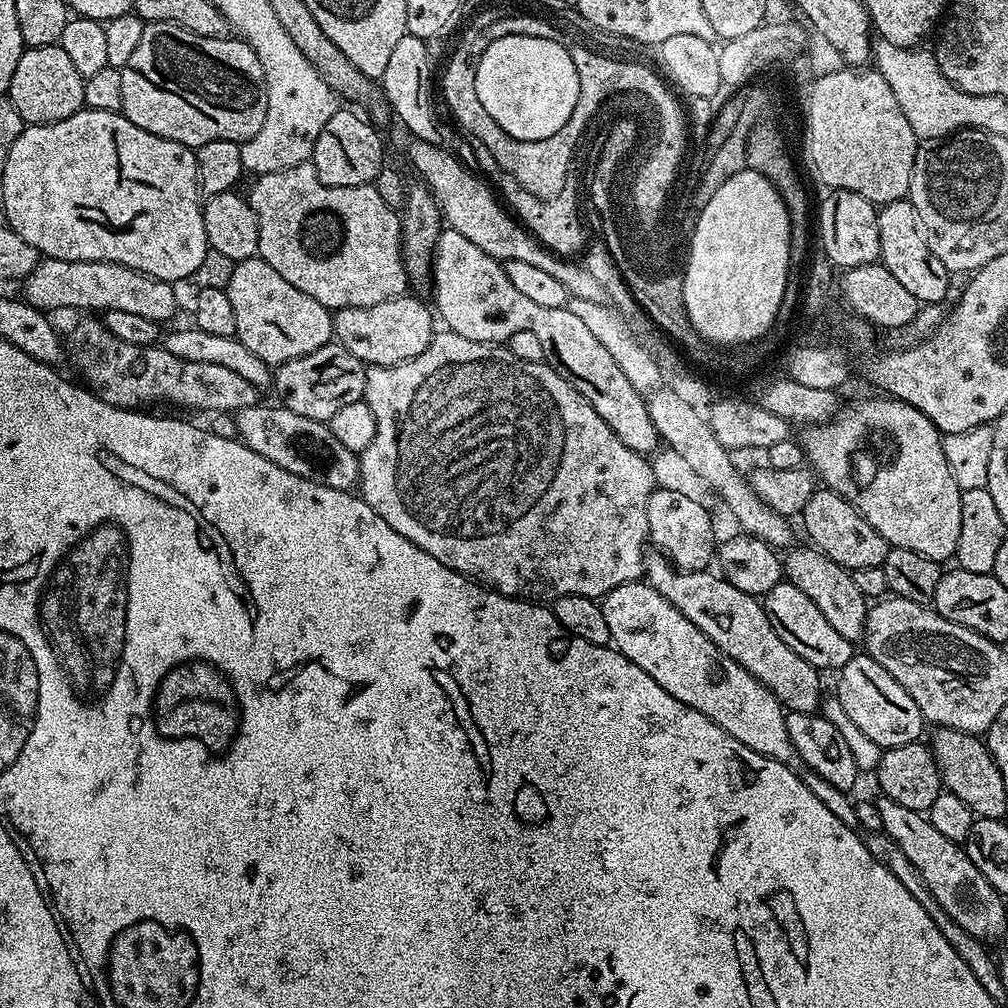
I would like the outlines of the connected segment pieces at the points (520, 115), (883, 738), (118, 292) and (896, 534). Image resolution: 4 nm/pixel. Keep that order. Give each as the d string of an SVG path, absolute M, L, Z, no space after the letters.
M508 36L491 41L478 65L478 99L490 117L514 138L538 140L556 134L574 113L578 73L559 39Z
M854 654L839 670L834 698L846 710L846 714L873 742L885 748L897 748L917 743L926 729L926 721L918 710L918 702L902 690L900 683L874 658L867 654Z
M41 259L38 266L22 281L22 298L35 308L52 314L55 308L89 308L89 313L103 314L110 310L123 310L165 322L176 312L176 292L167 280L159 280L115 264L109 260L50 260Z
M880 399L884 400L860 400L857 404L850 405L849 408L848 405L841 407L840 411L827 424L813 424L805 427L802 445L807 463L810 465L811 471L818 477L819 483L832 492L844 496L846 502L850 502L856 507L856 511L864 517L866 522L870 522L870 526L874 526L874 530L878 530L878 534L882 534L882 538L888 540L891 547L914 550L931 560L951 561L958 550L958 534L962 534L962 502L960 501L962 489L958 486L958 482L954 482L954 474L950 474L950 466L946 462L944 453L942 434L936 429L934 422L930 422L930 418L926 418L926 414L922 414L914 406L901 400Z

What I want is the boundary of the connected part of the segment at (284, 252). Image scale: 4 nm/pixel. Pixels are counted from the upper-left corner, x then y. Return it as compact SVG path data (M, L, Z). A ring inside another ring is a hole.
M311 162L290 166L286 170L274 170L274 174L256 176L253 181L252 193L247 193L246 199L258 218L258 255L261 260L266 261L270 266L274 266L274 270L278 270L278 274L282 274L282 278L286 278L286 282L290 282L290 286L294 286L294 290L302 290L302 294L310 294L310 298L322 302L322 306L326 306L330 310L378 306L378 302L393 300L409 291L410 281L404 269L404 259L400 253L400 216L397 209L391 208L386 202L382 202L375 186L372 184L326 186L318 178Z

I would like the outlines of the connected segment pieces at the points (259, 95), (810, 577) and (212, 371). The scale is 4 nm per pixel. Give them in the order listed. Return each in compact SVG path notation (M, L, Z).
M169 20L145 23L142 38L122 74L122 115L134 126L155 136L184 144L190 149L206 142L243 142L262 130L266 118L266 78L258 54L239 38L202 38Z
M793 547L787 553L789 556L785 555L782 560L782 572L787 583L798 586L798 590L802 590L802 594L806 594L806 598L810 598L810 602L814 602L818 610L822 610L826 622L830 622L830 626L834 626L834 630L838 630L842 638L859 641L864 634L864 623L870 604L862 590L858 590L858 585L854 583L852 572L838 566L838 562L826 558L826 554L822 554L817 548L795 548Z
M88 318L92 320L84 320L76 329L72 332L72 344L76 348L80 348L80 370L84 374L85 378L89 380L87 383L91 385L93 389L98 390L98 395L101 400L106 401L107 404L112 404L116 408L131 408L133 410L139 409L141 406L148 406L144 404L156 404L161 400L164 404L177 404L180 408L197 408L200 412L206 412L205 414L213 413L231 413L243 412L245 408L254 406L258 403L258 390L246 380L242 378L242 374L234 374L234 370L226 370L226 366L218 366L217 364L211 364L210 362L186 362L182 358L174 358L174 354L167 352L163 346L153 346L151 344L143 344L142 346L134 346L133 344L127 344L122 342L118 338L114 338L114 334L110 334L110 330L106 330L103 323L96 318Z

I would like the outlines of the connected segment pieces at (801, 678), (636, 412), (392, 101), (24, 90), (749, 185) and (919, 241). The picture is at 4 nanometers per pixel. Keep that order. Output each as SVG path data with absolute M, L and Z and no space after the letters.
M659 550L649 551L644 558L643 579L658 590L670 606L682 610L682 614L686 614L686 618L690 618L690 622L714 642L721 656L728 656L754 674L756 681L766 686L788 712L816 712L822 700L821 673L778 638L774 626L770 626L763 603L757 597L738 590L738 586L725 580L723 575L713 572L683 572Z
M445 227L436 240L436 250L432 254L431 288L432 296L436 299L435 311L439 319L440 316L444 319L443 327L447 331L462 334L462 338L470 338L474 342L503 345L514 334L518 334L518 330L530 330L530 334L535 334L541 340L547 363L558 374L562 374L562 378L566 378L566 382L570 382L570 386L574 386L574 390L578 390L578 394L582 394L582 398L586 398L598 414L602 414L602 422L606 422L606 426L610 426L610 430L618 434L622 446L641 454L652 454L656 444L661 443L658 430L654 430L654 422L650 422L647 399L637 388L630 386L630 378L622 374L618 362L610 358L606 346L602 346L602 342L594 338L594 330L586 327L582 318L578 318L571 307L551 308L538 306L538 302L530 302L530 298L524 297L512 285L510 278L506 278L506 270L501 261L490 258L490 254L478 250L474 242L462 238L462 234L449 227Z
M405 34L402 42L398 42L398 46L394 46L394 51L390 53L390 63L386 65L386 74L382 77L382 91L387 107L392 107L393 114L404 123L404 128L409 132L407 134L409 137L425 140L428 144L443 145L445 143L444 124L440 121L439 114L436 113L437 97L432 97L432 88L434 92L432 68L434 68L434 61L426 54L426 40Z
M59 44L38 46L37 48L25 47L22 58L18 58L14 78L10 78L6 96L12 101L12 105L16 107L20 117L24 119L25 125L62 122L84 108L84 77L78 74L78 70L74 70L66 50L62 50Z
M743 170L722 183L701 210L683 265L686 314L703 341L713 346L752 346L755 340L764 340L769 335L786 289L791 243L786 206L778 190L762 173Z
M911 199L895 200L894 202L883 205L883 207L879 209L879 213L879 263L884 264L886 270L890 270L890 274L894 274L894 278L898 278L898 283L901 284L905 290L910 290L910 294L914 294L914 298L919 300L921 305L940 304L944 302L944 299L948 296L948 280L950 280L950 273L946 270L946 266L942 266L940 259L932 252L932 247L929 246L928 238L925 236L924 230L920 226L920 219L914 210Z

